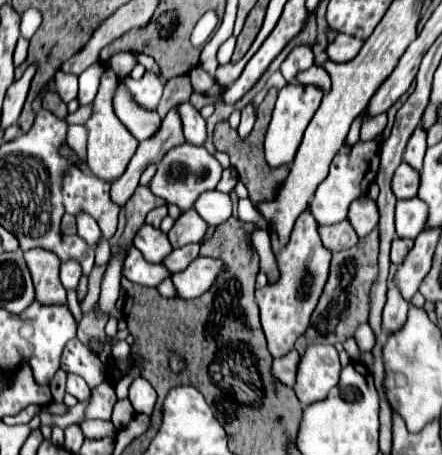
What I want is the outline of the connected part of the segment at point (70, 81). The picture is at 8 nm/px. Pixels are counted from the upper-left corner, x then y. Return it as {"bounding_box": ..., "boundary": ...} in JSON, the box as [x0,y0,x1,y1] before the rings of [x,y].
{"bounding_box":[50,72,78,102],"boundary":[[[58,72],[56,78],[54,78],[54,84],[50,86],[52,90],[56,90],[64,102],[70,102],[76,98],[76,92],[78,92],[78,78],[76,76],[68,76],[64,72]]]}

